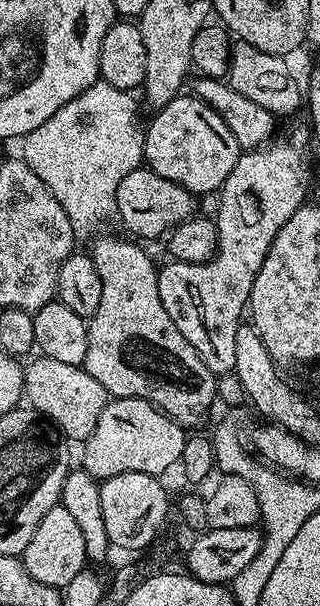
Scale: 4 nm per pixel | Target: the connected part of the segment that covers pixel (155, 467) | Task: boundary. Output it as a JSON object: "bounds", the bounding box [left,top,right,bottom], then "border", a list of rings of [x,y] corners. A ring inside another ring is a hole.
{"bounds":[80,397,187,482],"border":[[[115,397],[107,400],[96,431],[81,446],[80,465],[99,482],[125,473],[163,475],[181,462],[187,438],[187,430],[152,403],[139,397]]]}

